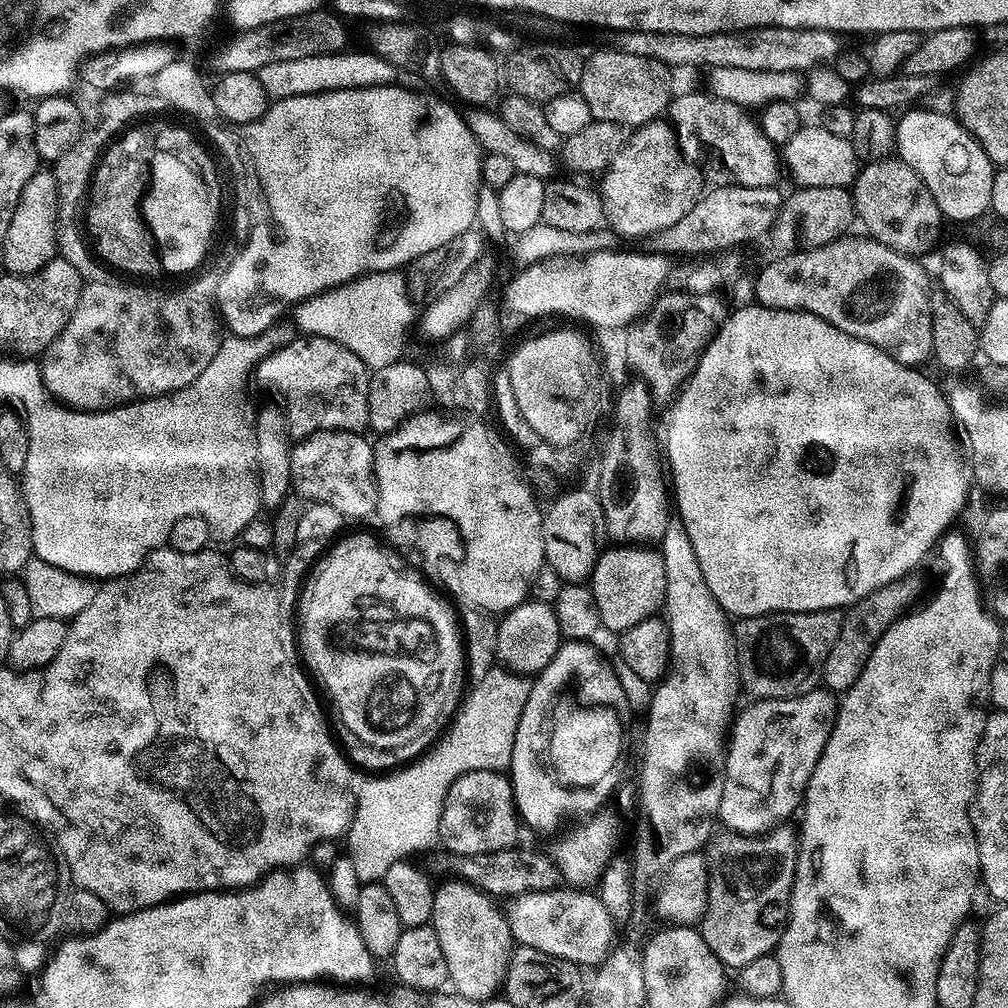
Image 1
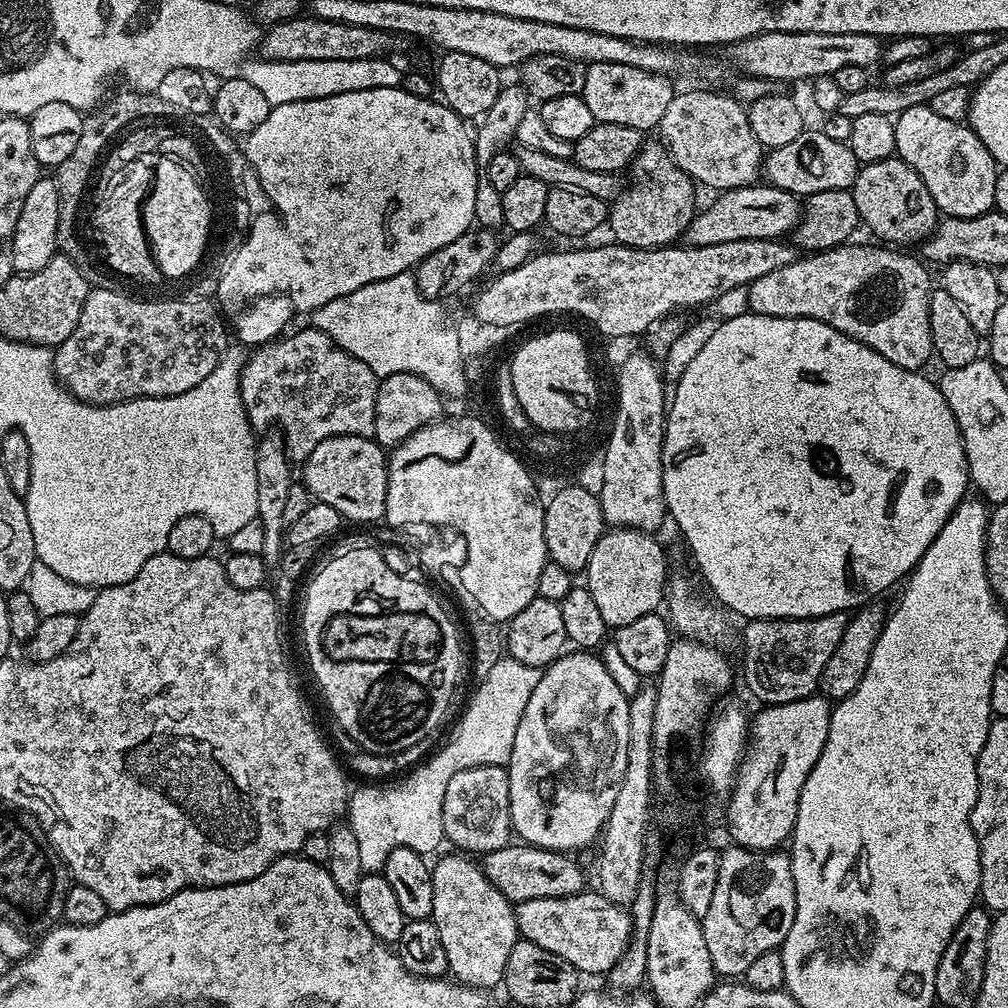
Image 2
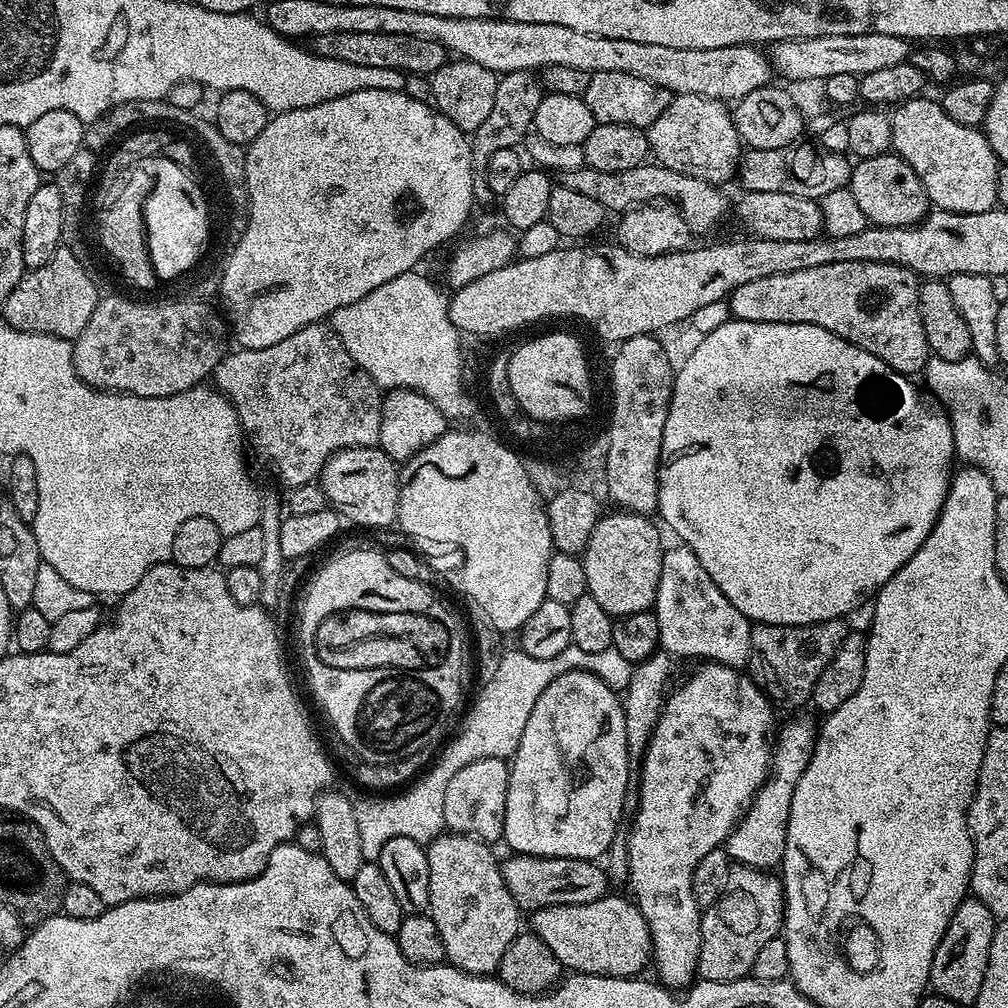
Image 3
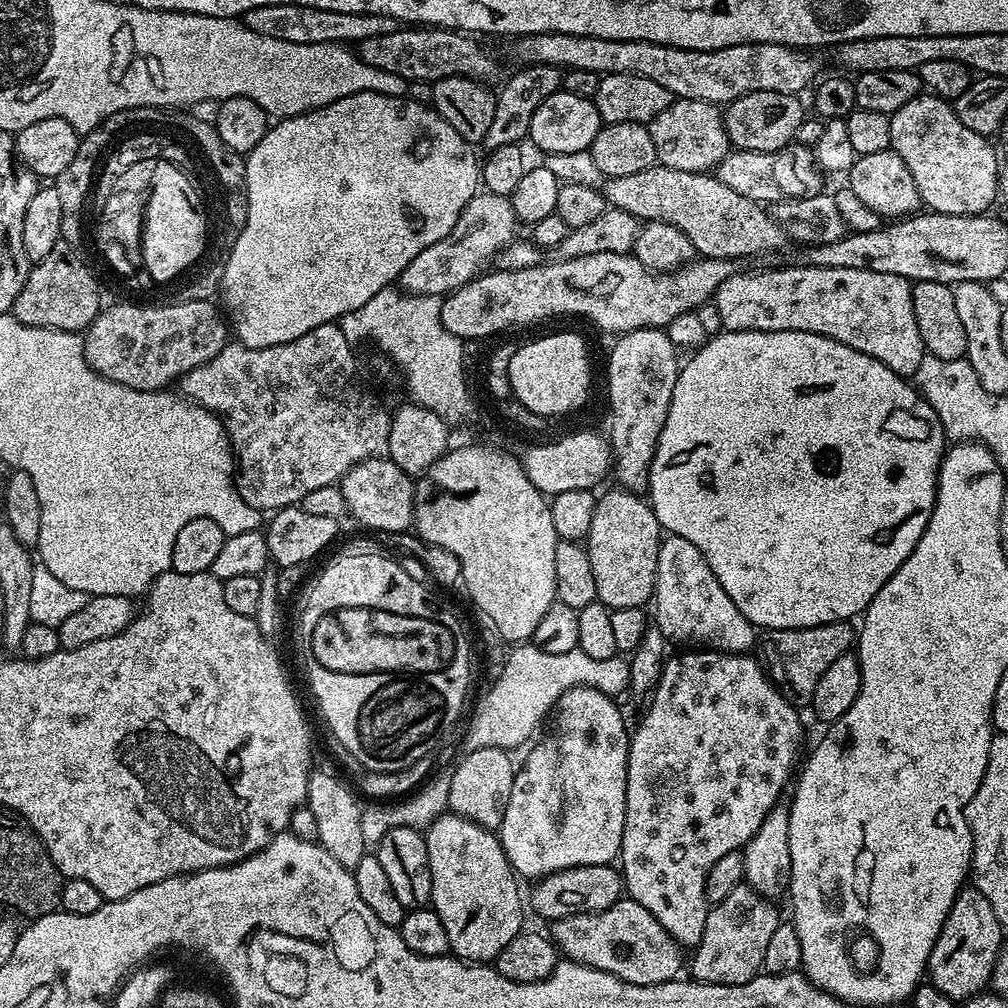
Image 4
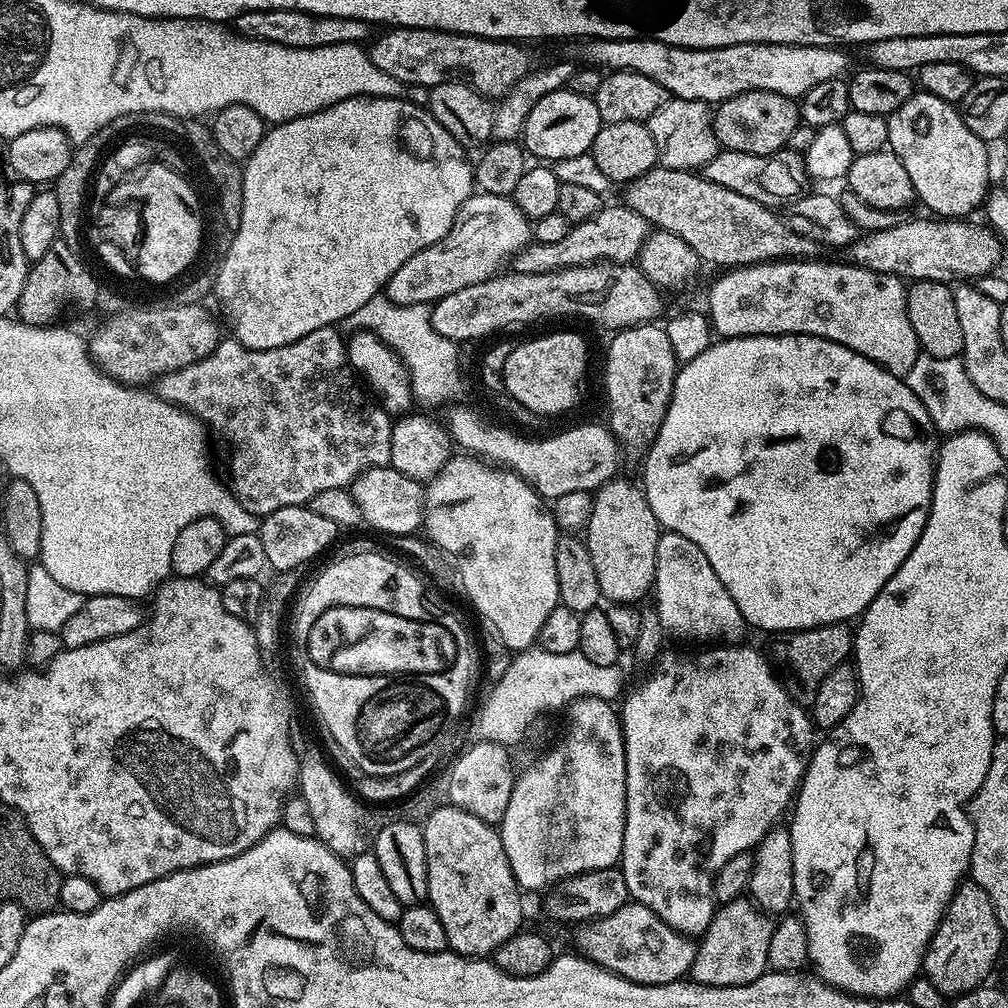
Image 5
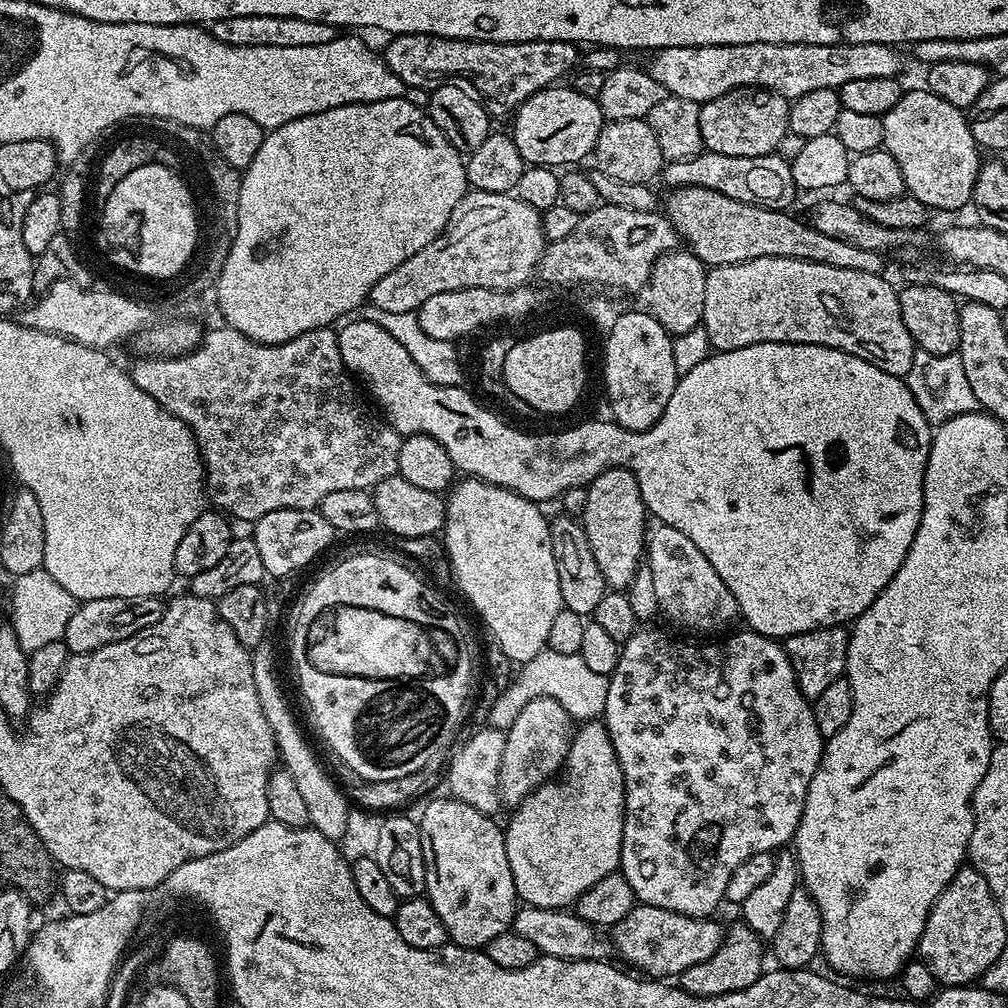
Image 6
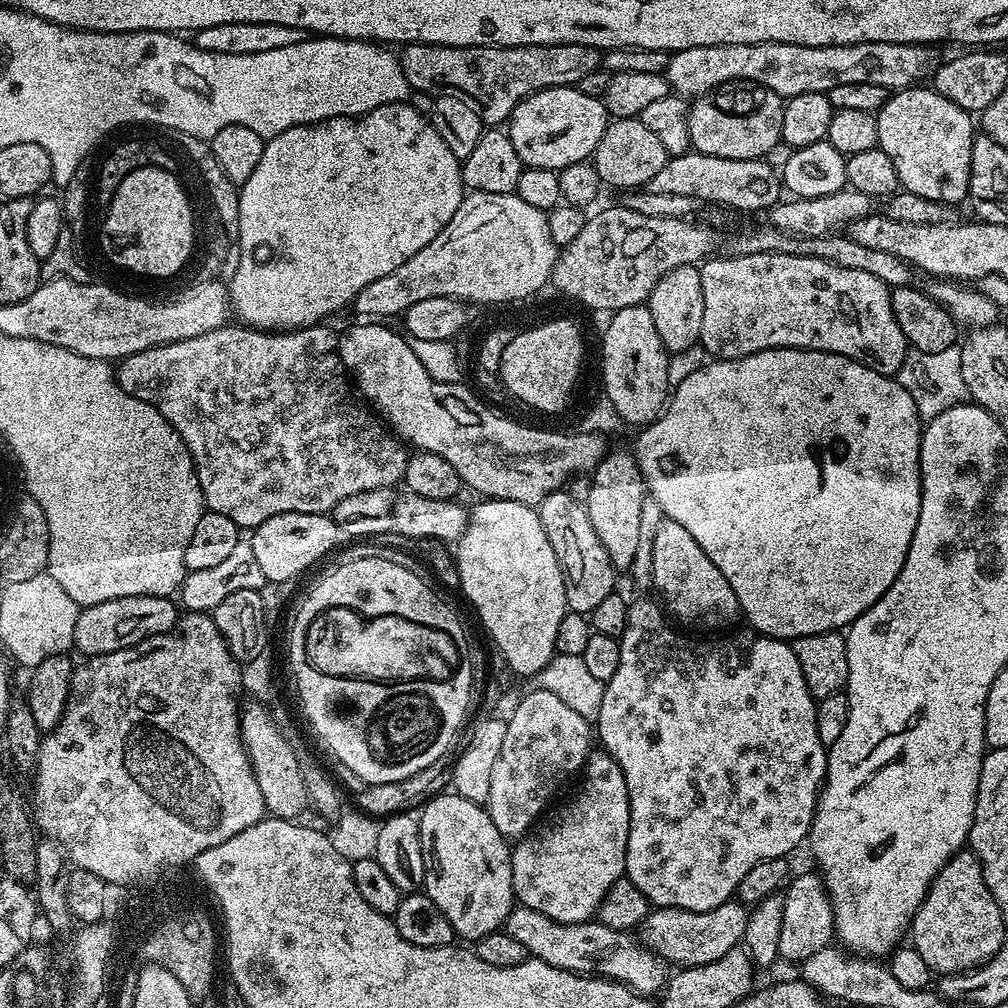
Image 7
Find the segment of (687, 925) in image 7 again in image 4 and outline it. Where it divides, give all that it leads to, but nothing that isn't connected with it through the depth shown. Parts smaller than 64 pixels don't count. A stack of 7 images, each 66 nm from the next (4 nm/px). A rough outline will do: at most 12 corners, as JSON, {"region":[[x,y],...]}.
{"region":[[637,900],[553,920],[576,964],[638,986],[681,975],[681,945]]}

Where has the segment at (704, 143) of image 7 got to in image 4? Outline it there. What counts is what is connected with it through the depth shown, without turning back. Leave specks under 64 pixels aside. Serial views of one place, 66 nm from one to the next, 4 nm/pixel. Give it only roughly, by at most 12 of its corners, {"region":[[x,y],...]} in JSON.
{"region":[[758,90],[722,112],[729,145],[773,152],[806,118],[799,95]]}

